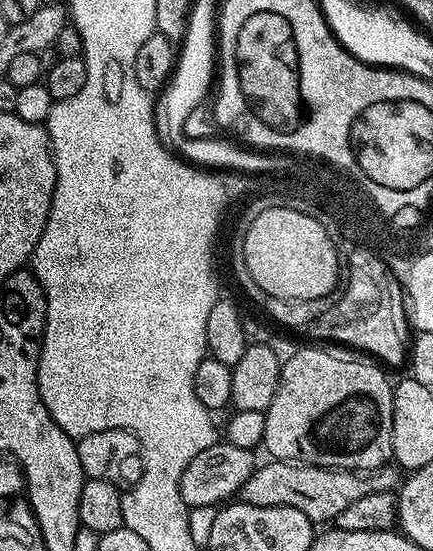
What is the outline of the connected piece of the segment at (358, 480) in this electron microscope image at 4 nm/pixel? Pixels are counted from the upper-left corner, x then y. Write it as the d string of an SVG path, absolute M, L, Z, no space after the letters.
M266 461L266 464L255 466L252 477L244 481L244 485L238 490L237 498L248 505L260 505L261 507L287 507L288 509L300 509L304 517L308 517L315 525L329 524L347 505L352 505L360 497L368 497L370 493L377 491L394 491L399 486L399 468L394 465L380 467L376 471L344 471L341 467L312 467L309 463L291 463L289 461Z

